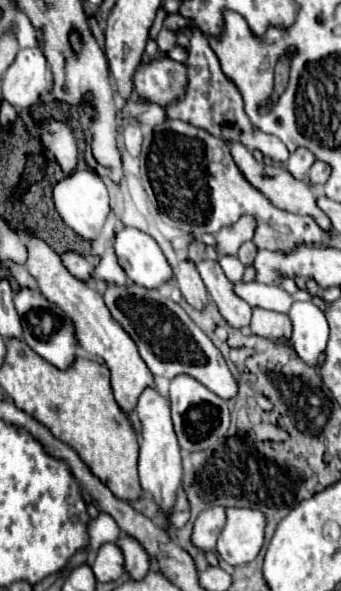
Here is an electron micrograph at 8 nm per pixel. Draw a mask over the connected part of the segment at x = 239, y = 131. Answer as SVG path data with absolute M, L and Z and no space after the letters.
M190 29L190 31L192 31L190 33L190 57L184 63L186 69L188 69L186 71L186 77L188 77L186 93L184 93L182 99L164 107L166 115L170 119L180 119L180 121L186 121L194 127L200 127L200 129L208 131L210 135L214 135L218 139L224 139L226 143L238 141L250 153L260 151L266 159L270 159L274 163L286 163L288 151L286 151L284 143L274 135L266 135L266 133L258 131L258 127L254 127L250 123L250 119L246 117L246 113L242 109L242 99L238 95L238 89L222 75L218 57L210 49L208 39L200 31L194 31L194 29Z

